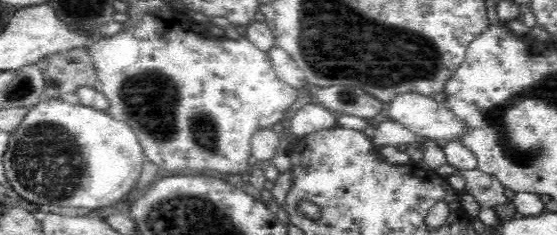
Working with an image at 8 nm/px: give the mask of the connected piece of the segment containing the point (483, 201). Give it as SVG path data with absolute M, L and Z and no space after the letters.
M478 168L459 169L458 176L462 176L466 181L464 191L472 194L478 204L494 208L498 204L508 202L504 195L505 186L495 176L486 174Z

